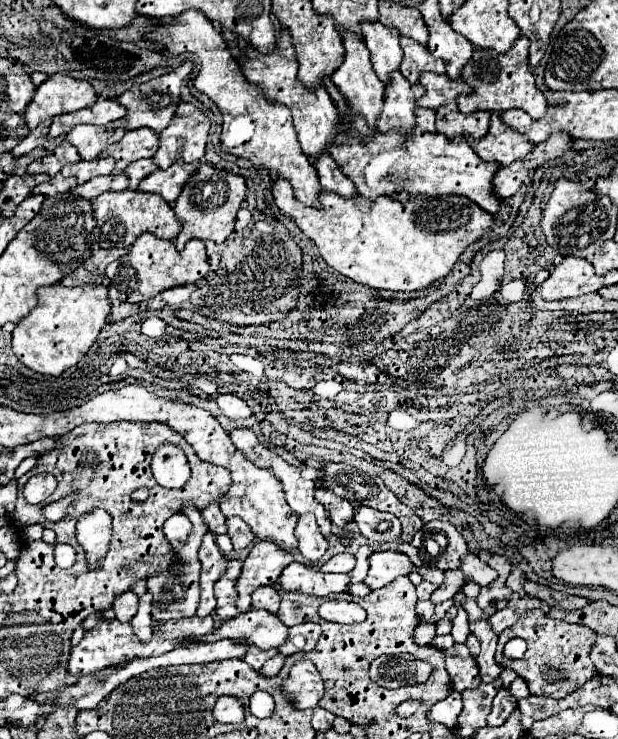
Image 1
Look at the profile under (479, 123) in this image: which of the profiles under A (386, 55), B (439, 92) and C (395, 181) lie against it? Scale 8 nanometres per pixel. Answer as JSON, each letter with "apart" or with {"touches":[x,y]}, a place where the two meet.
{"A":"apart","B":{"touches":[445,103]},"C":{"touches":[450,138]}}

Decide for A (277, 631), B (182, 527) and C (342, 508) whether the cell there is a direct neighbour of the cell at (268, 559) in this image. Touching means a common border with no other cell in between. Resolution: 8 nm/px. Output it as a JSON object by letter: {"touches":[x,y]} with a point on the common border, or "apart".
{"A":{"touches":[246,610]},"B":"apart","C":"apart"}

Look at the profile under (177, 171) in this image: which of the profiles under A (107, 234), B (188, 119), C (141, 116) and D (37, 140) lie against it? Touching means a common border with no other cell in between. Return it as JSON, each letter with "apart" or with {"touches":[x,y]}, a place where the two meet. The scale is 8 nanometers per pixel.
{"A":{"touches":[157,194]},"B":{"touches":[178,161]},"C":"apart","D":"apart"}

